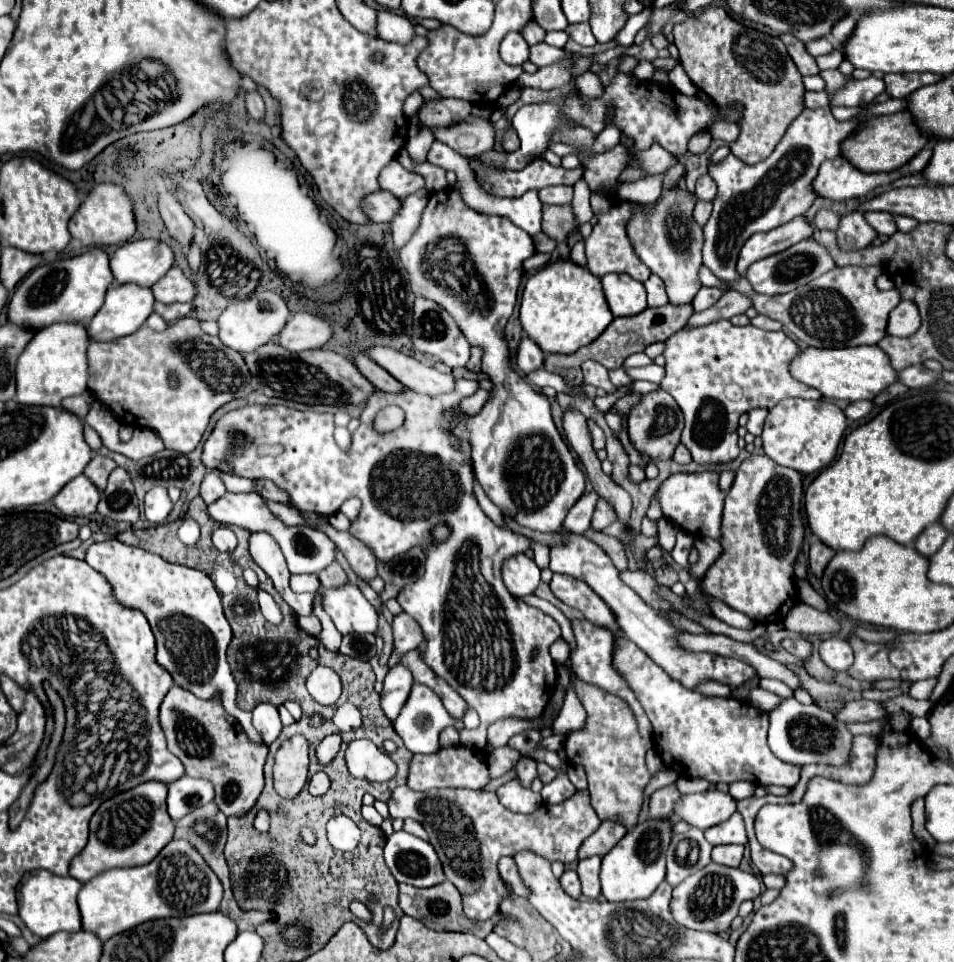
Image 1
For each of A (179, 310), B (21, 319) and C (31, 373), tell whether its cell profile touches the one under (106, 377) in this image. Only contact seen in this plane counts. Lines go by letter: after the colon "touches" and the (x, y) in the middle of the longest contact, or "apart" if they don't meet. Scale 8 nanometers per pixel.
A: touches (178, 319)
B: apart
C: touches (87, 365)

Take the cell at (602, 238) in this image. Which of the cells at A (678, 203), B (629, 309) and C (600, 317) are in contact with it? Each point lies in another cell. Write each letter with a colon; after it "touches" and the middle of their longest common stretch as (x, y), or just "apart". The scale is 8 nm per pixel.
A: touches (633, 247)
B: touches (624, 273)
C: touches (591, 273)

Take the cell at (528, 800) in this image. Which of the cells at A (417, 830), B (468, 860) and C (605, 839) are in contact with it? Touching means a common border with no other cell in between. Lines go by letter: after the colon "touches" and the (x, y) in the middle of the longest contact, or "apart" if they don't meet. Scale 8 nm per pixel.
A: apart
B: touches (514, 811)
C: apart

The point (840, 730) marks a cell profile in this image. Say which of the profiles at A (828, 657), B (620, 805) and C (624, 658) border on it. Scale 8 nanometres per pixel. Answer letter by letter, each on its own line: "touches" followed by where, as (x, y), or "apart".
A: apart
B: apart
C: touches (772, 751)

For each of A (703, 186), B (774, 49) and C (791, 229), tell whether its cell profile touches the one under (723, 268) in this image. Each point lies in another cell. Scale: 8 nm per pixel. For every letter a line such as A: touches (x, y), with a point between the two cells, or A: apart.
A: touches (715, 185)
B: touches (774, 146)
C: touches (755, 233)

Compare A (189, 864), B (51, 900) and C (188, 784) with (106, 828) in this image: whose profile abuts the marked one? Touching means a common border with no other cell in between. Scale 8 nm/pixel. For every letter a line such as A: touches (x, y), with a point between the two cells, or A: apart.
A: touches (129, 866)
B: touches (75, 879)
C: touches (166, 800)

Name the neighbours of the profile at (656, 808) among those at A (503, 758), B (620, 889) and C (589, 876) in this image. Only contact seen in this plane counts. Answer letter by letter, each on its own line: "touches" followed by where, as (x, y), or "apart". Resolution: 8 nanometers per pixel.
A: apart
B: touches (661, 817)
C: apart

